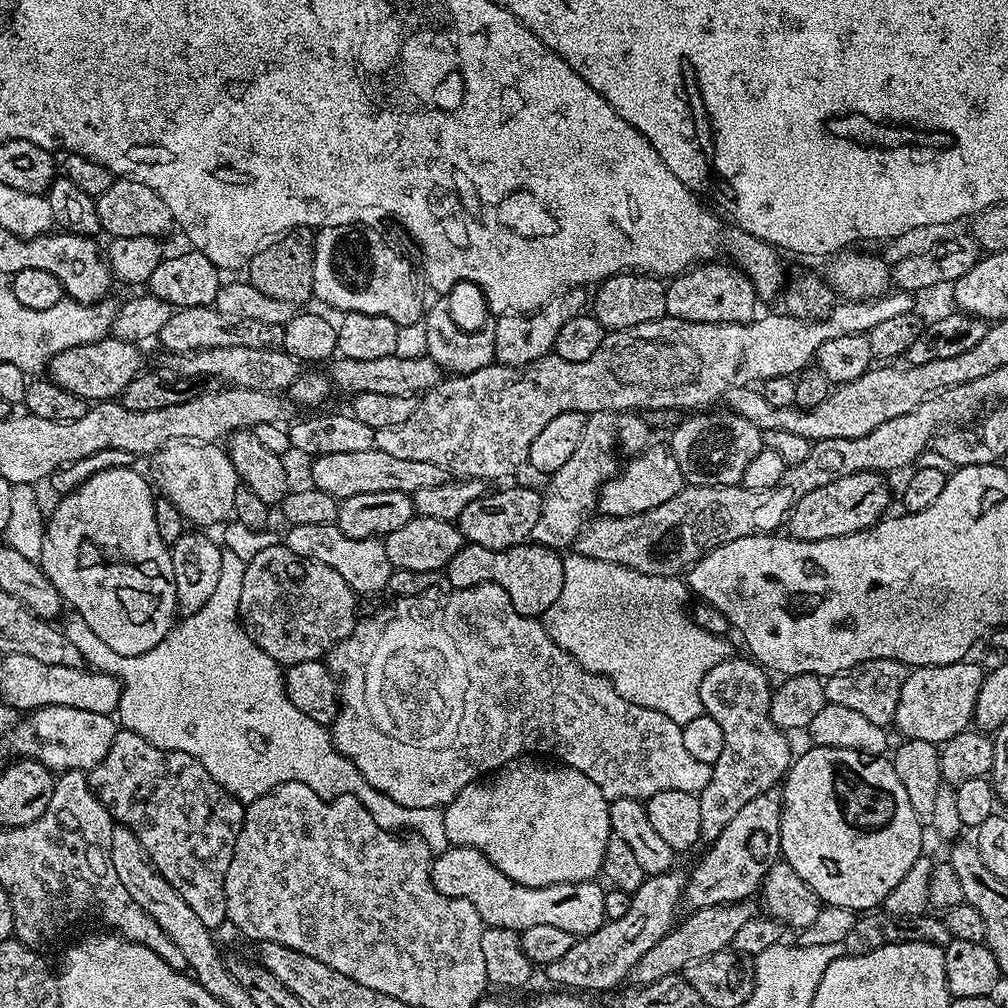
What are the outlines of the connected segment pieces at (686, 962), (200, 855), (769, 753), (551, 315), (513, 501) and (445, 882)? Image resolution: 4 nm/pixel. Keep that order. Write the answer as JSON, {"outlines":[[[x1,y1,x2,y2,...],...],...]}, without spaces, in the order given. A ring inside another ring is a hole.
{"outlines":[[[746,899,737,904,719,904,689,911,685,920,683,917,661,940,654,942,654,946,650,946,642,958,638,958,630,977,631,983,639,986,658,982,658,978,683,973,694,962,725,951,731,945,734,934,738,934,738,929,758,915,757,905,755,908,752,903,751,899]],[[127,730,117,731,110,750,98,766,87,773,88,785,103,804,108,805,112,819,117,825,129,828,152,859,152,865,182,894,182,902,202,918,207,928,219,930,225,927,226,870,230,870,230,858,234,858,234,842,244,825,245,805,223,791,210,778,206,766,185,752,167,752]],[[729,658,718,662,702,678,700,687,700,701,704,707,703,715,714,718,718,726,722,726,722,734,726,738,726,746,722,746,722,758,712,765,712,780,706,782,706,786,699,792,700,809,702,810,702,830,701,837,705,841,716,840,722,834,722,830,730,822,730,818,738,815,738,810,750,802,750,798,758,798,766,790,777,787,788,775,788,769,791,768,794,759,794,751,788,745,785,729,776,727,774,721,770,718,770,702,772,701,773,681,769,673,761,668,755,660,743,658,744,660,735,660]],[[577,286,561,290,550,297,538,311,519,316,497,316,491,325,494,334,495,363,505,364,511,368,524,368,549,355,556,347,558,330,570,322,570,318,581,315,589,303,590,296,583,287]],[[504,488,501,492,491,492,489,491,483,496,474,498,474,502,470,502,463,507,458,527,465,541,478,546,486,546,490,550,506,550,525,543,531,537,534,522,538,522,538,518,542,514,541,493,537,489,535,492,532,488]],[[450,846,444,852,435,853,430,878,438,894,470,902,490,928,522,933,530,930,530,926,558,926,573,938,579,938,594,934,594,930,606,923,606,888,603,883,583,880,541,888,522,886,514,882,514,878,506,878,506,874,502,874,486,854,473,848]]]}

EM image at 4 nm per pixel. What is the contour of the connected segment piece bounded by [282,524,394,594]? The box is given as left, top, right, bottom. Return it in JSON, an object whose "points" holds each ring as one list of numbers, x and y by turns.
{"points":[[336,524,326,526,298,526,291,525,287,529,289,532,282,536,282,543,298,558,307,560,317,560,330,570,338,570,342,574,342,579,352,587,353,592,363,594,363,592,384,592,387,589,390,578,393,574,390,558,386,558,383,539,377,538,350,538,342,534,342,530]]}

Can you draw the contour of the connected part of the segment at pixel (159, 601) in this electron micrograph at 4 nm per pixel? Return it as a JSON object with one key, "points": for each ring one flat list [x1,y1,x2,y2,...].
{"points":[[107,468,86,478,73,492,61,495,44,525,42,558,38,561,46,578,54,582,61,601,67,607,69,604,71,611,81,616,86,626,119,656,137,656,154,650,178,620,174,562,170,546,162,542,154,522,157,497,153,485,149,481,148,485,143,474,134,469]]}

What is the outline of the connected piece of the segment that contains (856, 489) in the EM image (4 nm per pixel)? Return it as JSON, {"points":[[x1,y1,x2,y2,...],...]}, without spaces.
{"points":[[855,472,846,478,826,482,826,486,810,490,810,494,793,506,786,521,787,535,795,540,825,540,860,532,863,528,872,527,876,521,885,519,888,498,888,481,878,472]]}

